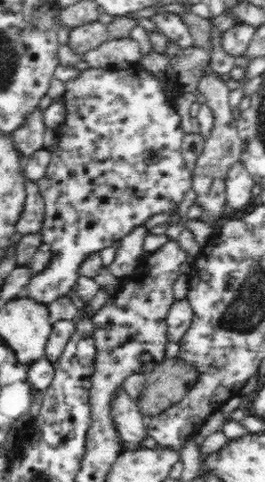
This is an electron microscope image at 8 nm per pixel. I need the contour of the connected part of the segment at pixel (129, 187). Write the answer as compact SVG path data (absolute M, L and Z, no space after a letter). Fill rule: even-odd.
M133 66L127 69L106 69L106 68L85 68L79 72L77 78L71 78L64 82L65 92L59 100L65 104L65 121L62 122L56 129L59 143L51 152L51 160L45 168L45 174L37 180L42 194L45 214L43 224L40 230L42 234L42 242L46 242L51 247L51 264L45 272L41 274L33 274L30 285L25 289L24 293L33 295L37 301L43 303L51 303L55 301L59 296L69 294L70 289L74 286L77 281L77 268L83 261L85 256L91 255L92 253L98 253L103 248L108 246L114 246L125 234L129 234L135 228L135 226L143 225L145 221L154 214L161 212L169 212L175 210L185 194L192 188L192 173L189 168L185 167L185 161L181 155L181 142L183 142L183 130L181 129L180 117L176 113L176 109L172 103L172 97L175 96L174 92L170 90L171 84L165 86L164 79L158 79L151 75L149 71L139 66Z

